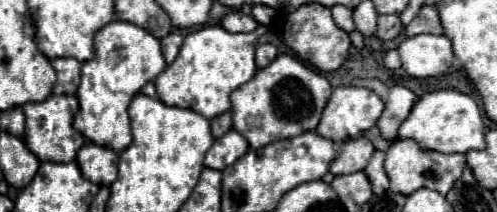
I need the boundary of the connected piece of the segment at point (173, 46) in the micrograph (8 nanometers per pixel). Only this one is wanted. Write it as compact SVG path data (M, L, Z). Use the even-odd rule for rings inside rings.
M167 34L163 40L161 40L161 46L163 46L163 56L165 56L165 62L171 64L175 60L175 56L179 54L179 48L183 44L183 36L181 34Z

